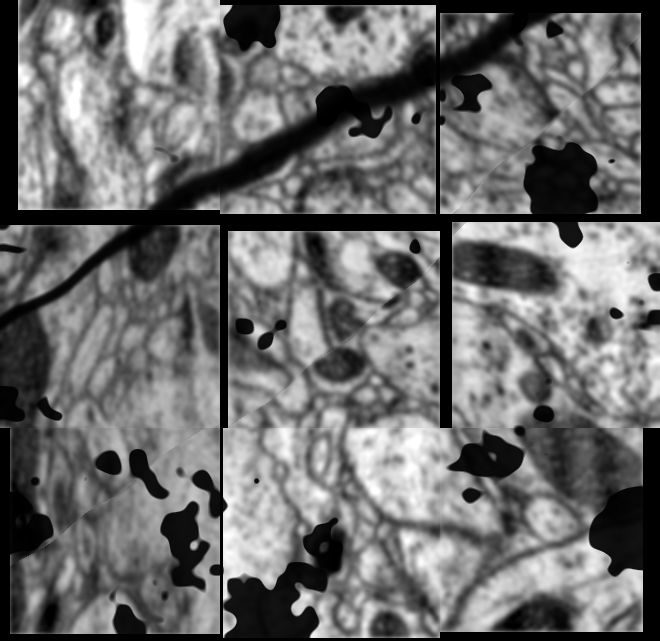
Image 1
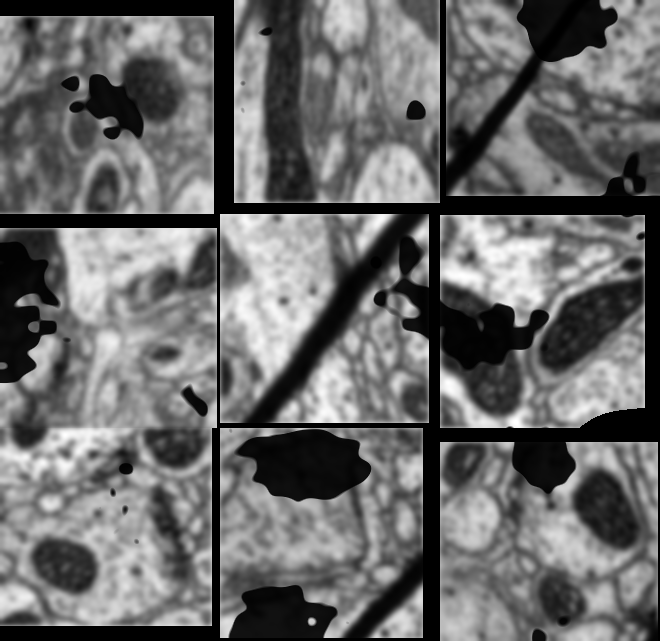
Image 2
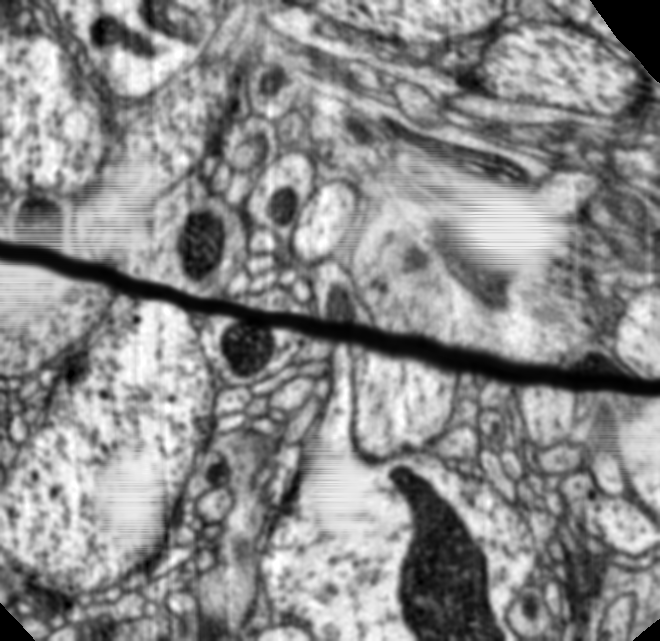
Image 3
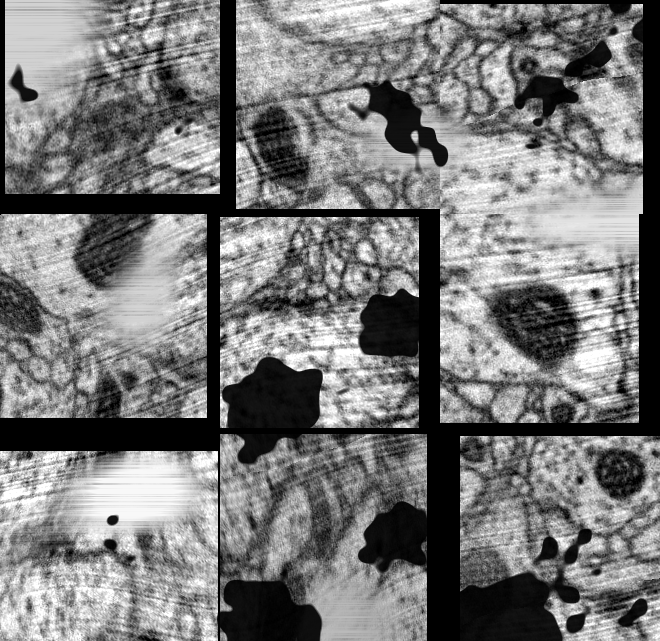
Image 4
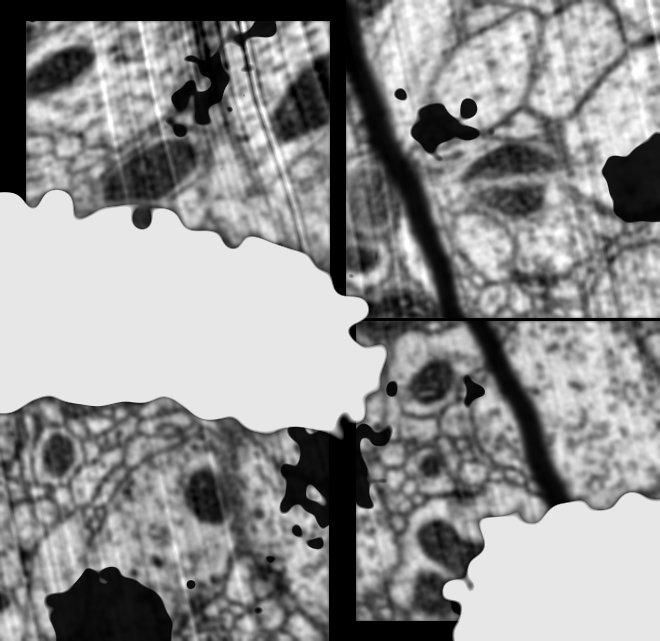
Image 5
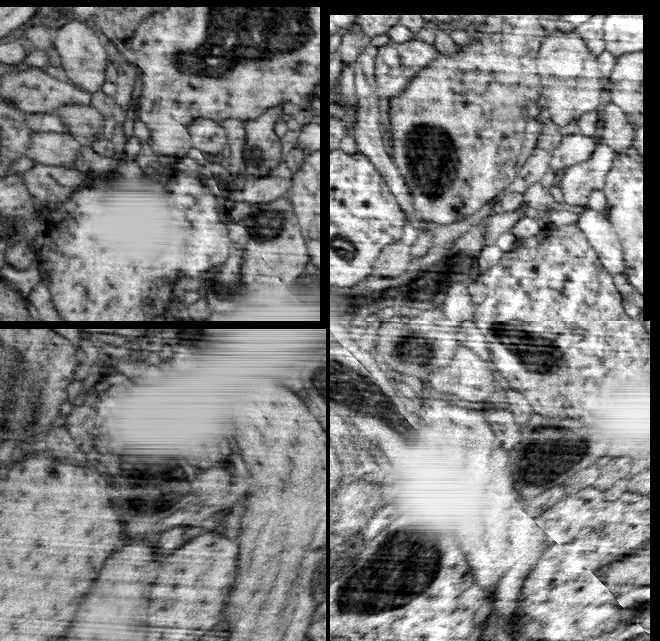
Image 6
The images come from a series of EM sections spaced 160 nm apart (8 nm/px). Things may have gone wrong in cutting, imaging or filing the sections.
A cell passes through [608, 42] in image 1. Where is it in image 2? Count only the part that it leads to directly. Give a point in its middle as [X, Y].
[408, 526]

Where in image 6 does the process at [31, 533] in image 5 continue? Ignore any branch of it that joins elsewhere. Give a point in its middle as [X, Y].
[617, 130]

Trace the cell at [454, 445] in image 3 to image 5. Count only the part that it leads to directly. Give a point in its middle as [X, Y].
[426, 366]

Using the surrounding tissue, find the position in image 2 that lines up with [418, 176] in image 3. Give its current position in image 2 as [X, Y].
[160, 147]

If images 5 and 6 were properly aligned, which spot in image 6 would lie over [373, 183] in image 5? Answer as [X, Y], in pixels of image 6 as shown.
[334, 454]

